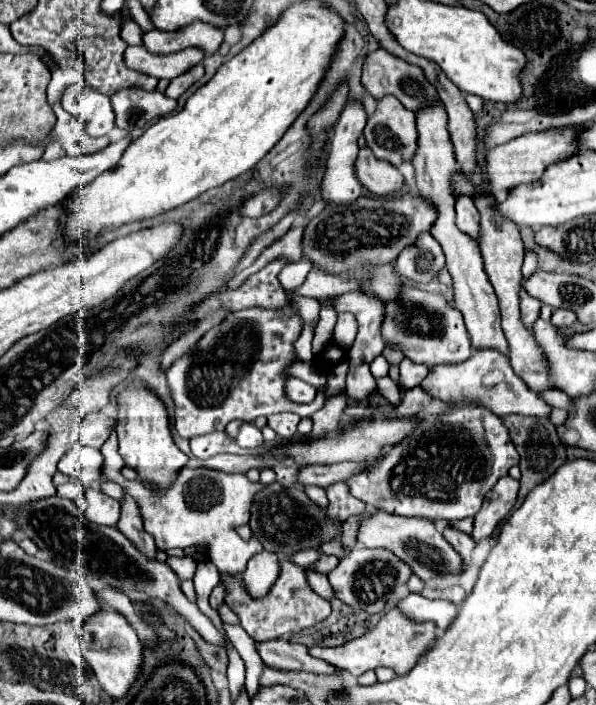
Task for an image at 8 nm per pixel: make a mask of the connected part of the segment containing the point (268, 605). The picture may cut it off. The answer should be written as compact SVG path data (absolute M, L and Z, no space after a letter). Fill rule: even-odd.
M289 560L281 562L281 574L279 580L275 582L275 586L271 588L271 592L261 598L261 600L253 600L245 588L239 576L231 576L231 574L223 574L225 582L227 582L227 596L225 602L229 604L229 608L239 616L241 620L241 628L257 642L267 642L269 638L283 638L283 636L291 636L301 632L303 628L315 626L319 622L323 622L329 614L331 614L331 604L329 600L321 598L307 582L307 576L303 572L303 568L291 564Z

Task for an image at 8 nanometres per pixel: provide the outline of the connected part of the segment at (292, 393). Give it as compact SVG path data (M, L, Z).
M289 376L287 378L287 386L285 386L285 396L291 398L291 402L311 402L315 398L315 386L303 382L301 378L295 378L295 376Z

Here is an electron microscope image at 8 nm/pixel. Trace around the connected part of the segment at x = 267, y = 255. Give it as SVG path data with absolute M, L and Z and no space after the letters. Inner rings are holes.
M293 226L283 238L279 238L277 242L273 242L271 246L267 246L259 258L253 262L253 266L241 270L239 274L235 274L229 282L227 282L227 288L235 288L235 286L241 286L247 276L259 272L261 268L265 268L271 260L275 258L287 258L291 262L299 262L303 260L303 226Z

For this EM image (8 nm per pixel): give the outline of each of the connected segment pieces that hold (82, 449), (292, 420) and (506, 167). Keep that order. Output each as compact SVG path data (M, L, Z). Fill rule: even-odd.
M75 444L61 460L59 472L77 478L85 488L103 476L103 454L95 448Z
M283 412L283 414L273 414L269 420L269 426L277 432L277 436L293 436L297 432L297 424L299 424L299 416L291 414L291 412Z
M571 126L549 128L543 132L523 134L507 144L491 148L487 152L487 164L483 168L483 172L489 178L487 190L493 194L499 194L499 190L511 190L519 184L527 184L527 182L533 182L535 178L541 178L543 170L547 170L551 162L561 162L563 158L569 158L579 152L575 150L575 134L579 134L579 128L571 128Z

